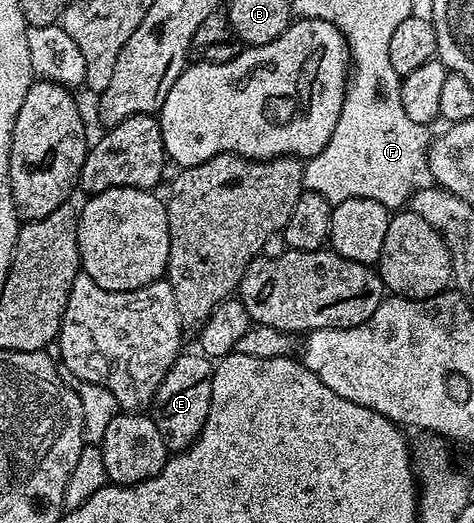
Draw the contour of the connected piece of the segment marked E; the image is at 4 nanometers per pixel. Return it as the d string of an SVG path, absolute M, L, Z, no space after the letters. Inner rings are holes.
M202 352L194 353L180 353L169 368L165 380L161 380L155 401L149 407L150 417L157 424L157 432L161 432L161 440L165 440L171 452L192 446L209 416L209 404L213 396L213 362Z

